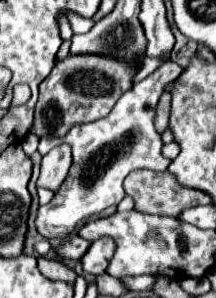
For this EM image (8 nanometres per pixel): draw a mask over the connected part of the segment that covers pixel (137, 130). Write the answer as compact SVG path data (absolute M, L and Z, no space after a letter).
M161 64L151 76L127 90L117 100L109 116L85 126L73 126L63 138L41 138L41 154L47 154L59 144L69 144L73 150L73 166L69 170L65 186L61 186L61 190L53 196L49 204L39 206L37 210L35 226L43 238L65 238L81 220L87 220L109 206L117 206L125 196L123 180L133 170L167 170L171 160L161 156L163 142L153 128L153 116L163 88L169 86L177 78L177 74L181 74L181 70L183 68L179 64Z

